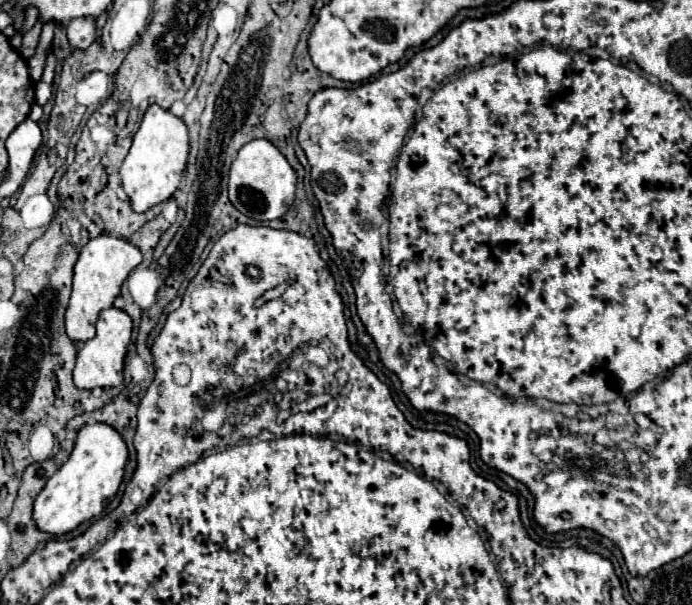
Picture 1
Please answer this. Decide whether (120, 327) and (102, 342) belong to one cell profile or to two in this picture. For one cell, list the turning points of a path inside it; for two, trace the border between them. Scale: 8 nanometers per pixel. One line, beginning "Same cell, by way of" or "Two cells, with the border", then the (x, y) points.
Same cell, by way of (112, 336)

